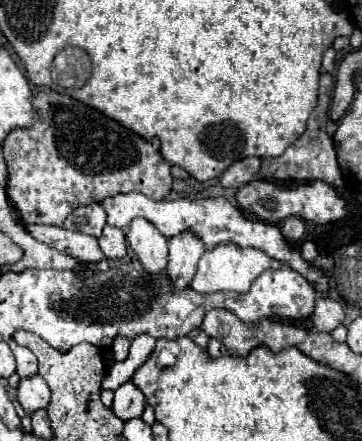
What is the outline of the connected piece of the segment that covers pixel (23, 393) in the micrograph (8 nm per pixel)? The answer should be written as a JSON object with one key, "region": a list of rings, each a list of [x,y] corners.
{"region":[[[34,374],[34,376],[28,376],[28,378],[22,378],[18,388],[18,402],[20,406],[32,414],[40,408],[46,408],[48,402],[50,402],[50,388],[48,384],[42,380],[40,374]]]}

